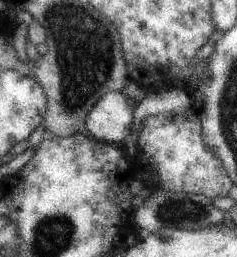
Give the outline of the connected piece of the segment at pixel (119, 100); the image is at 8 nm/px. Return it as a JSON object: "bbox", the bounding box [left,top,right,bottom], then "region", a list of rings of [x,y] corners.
{"bbox":[84,92,135,147],"region":[[[109,92],[89,110],[84,133],[103,144],[121,147],[132,132],[134,110],[135,102],[125,92]]]}

